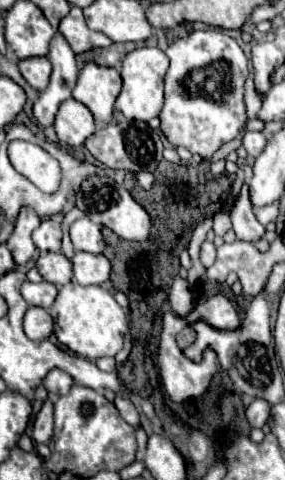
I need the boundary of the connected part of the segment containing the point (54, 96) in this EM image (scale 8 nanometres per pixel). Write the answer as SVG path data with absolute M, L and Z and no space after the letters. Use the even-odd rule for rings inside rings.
M59 32L55 34L55 38L51 42L51 52L47 58L53 66L53 74L51 74L49 86L41 92L41 96L33 104L33 118L41 128L47 128L53 124L59 104L63 100L71 98L71 90L77 80L75 54Z

